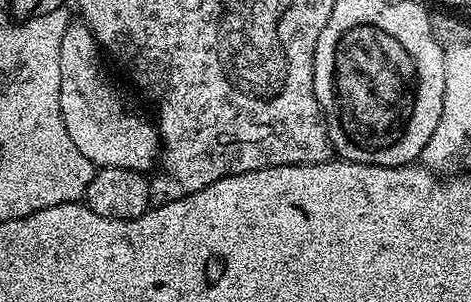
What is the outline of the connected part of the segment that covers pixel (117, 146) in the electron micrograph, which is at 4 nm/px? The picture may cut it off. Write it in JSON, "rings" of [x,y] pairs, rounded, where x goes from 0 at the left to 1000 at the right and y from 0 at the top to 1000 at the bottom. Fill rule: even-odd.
{"rings":[[[157,66],[146,89],[127,103],[134,146],[125,159],[125,238],[130,301],[125,358],[142,450],[159,474],[159,490],[193,530],[200,553],[234,550],[272,563],[314,566],[325,520],[338,510],[338,447],[331,414],[299,377],[274,364],[265,338],[248,328],[231,245],[214,209],[219,169],[187,86]]]}

